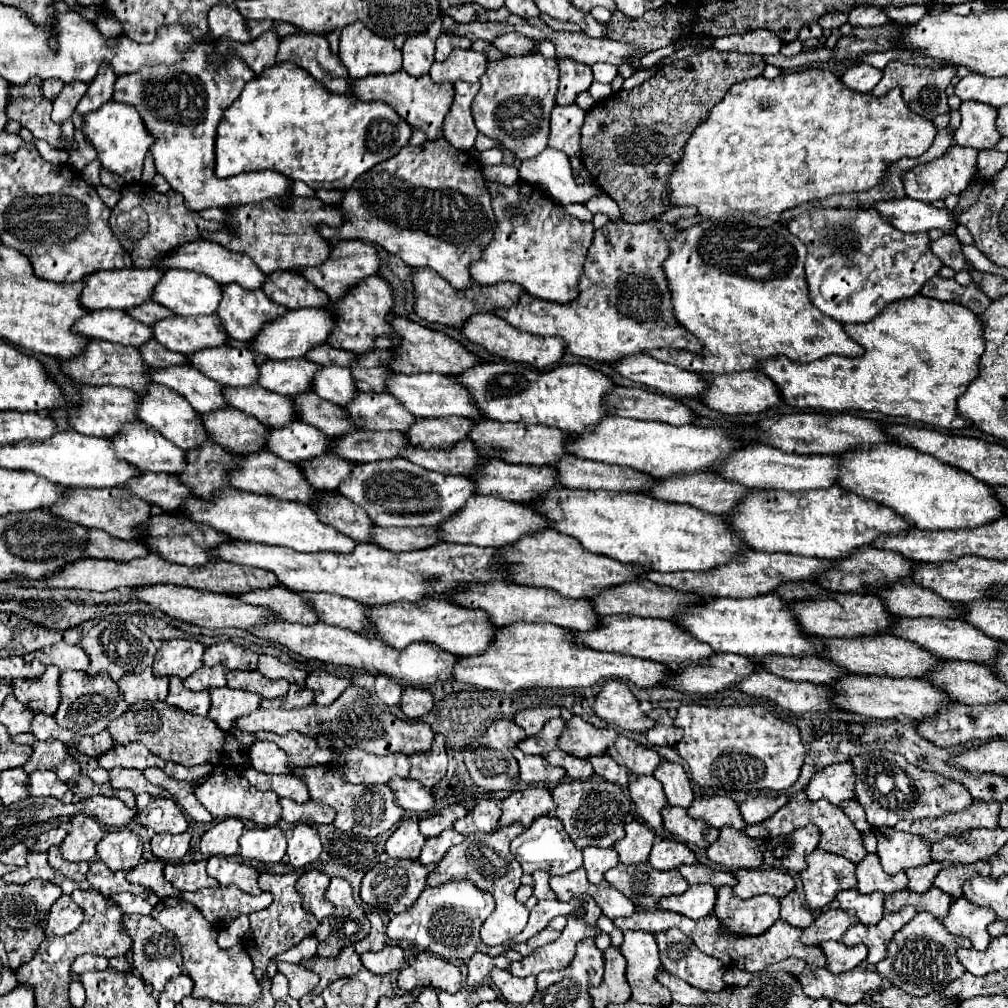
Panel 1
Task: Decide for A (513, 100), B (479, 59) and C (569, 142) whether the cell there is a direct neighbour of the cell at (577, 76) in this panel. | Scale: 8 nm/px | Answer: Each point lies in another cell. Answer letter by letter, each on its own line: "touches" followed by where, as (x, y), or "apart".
A: touches (558, 82)
B: apart
C: touches (566, 104)

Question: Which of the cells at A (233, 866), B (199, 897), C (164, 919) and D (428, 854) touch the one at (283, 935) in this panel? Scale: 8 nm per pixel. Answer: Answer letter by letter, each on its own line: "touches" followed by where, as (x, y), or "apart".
A: touches (258, 884)
B: touches (268, 906)
C: touches (250, 958)
D: apart

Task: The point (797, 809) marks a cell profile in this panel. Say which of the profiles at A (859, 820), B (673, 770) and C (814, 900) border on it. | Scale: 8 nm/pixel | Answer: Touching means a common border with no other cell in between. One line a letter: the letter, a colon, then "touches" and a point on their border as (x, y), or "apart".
A: touches (851, 821)
B: apart
C: touches (839, 854)

